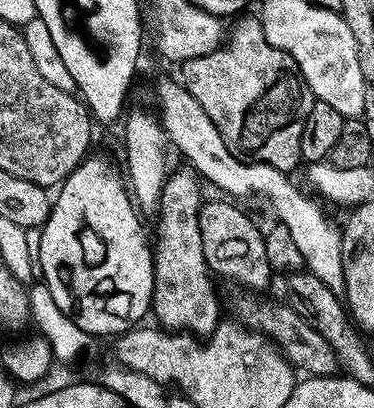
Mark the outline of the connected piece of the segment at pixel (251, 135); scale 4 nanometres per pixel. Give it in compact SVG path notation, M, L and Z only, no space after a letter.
M258 17L242 18L232 30L230 27L218 50L182 63L181 82L208 113L221 140L236 158L246 163L264 162L273 168L291 172L295 165L303 162L303 130L299 124L293 124L283 132L279 126L269 126L267 122L279 122L279 112L283 110L289 110L296 120L305 120L317 99L299 73L293 56L281 52L281 48L273 48L273 44L265 40Z

